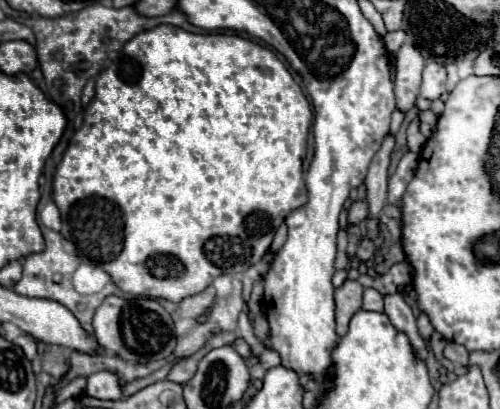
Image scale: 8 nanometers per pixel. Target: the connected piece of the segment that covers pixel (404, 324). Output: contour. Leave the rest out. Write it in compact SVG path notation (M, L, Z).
M386 294L386 296L384 296L384 312L388 314L388 318L392 320L392 324L394 324L398 330L402 330L402 332L408 334L408 338L410 338L412 346L416 348L418 356L420 356L422 360L426 360L426 354L428 354L428 352L426 352L426 344L424 344L424 340L422 340L420 334L418 334L416 318L414 318L410 306L402 300L402 296L400 296L400 294Z

